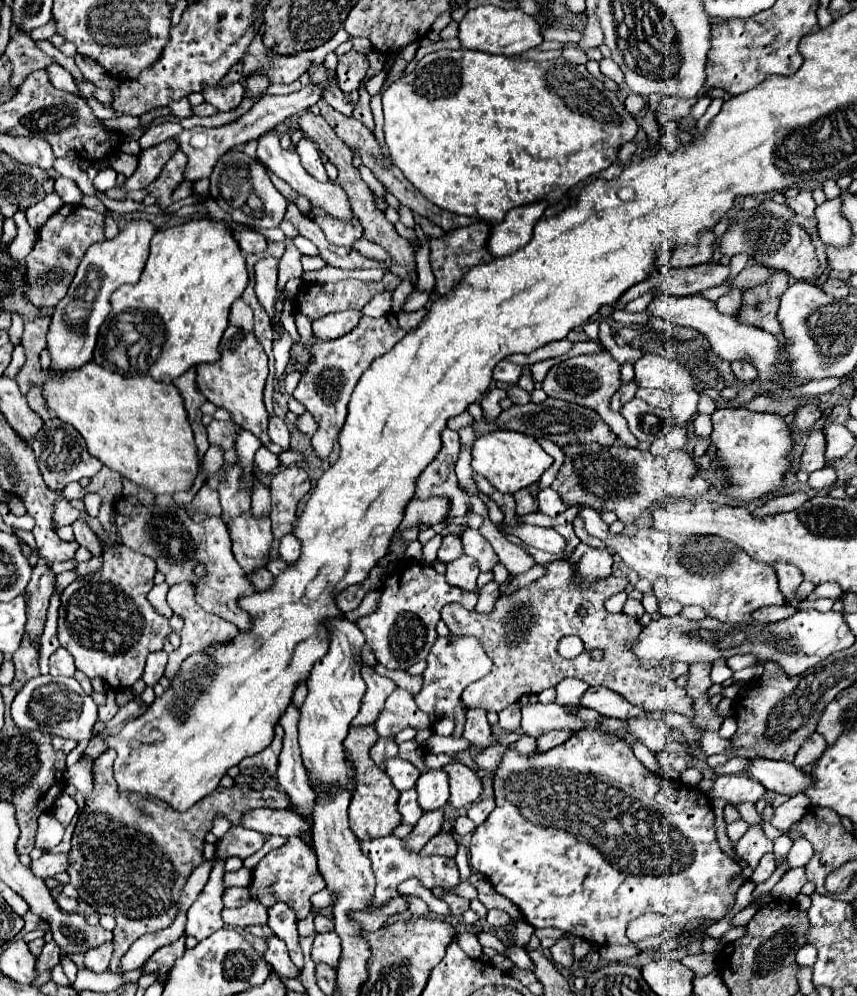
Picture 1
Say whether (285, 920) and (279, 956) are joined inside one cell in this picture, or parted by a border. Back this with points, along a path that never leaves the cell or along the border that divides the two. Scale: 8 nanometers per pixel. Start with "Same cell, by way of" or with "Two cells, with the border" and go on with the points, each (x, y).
Two cells, with the border (275, 934), (282, 938), (282, 941), (285, 941), (289, 956), (293, 964), (300, 971)

